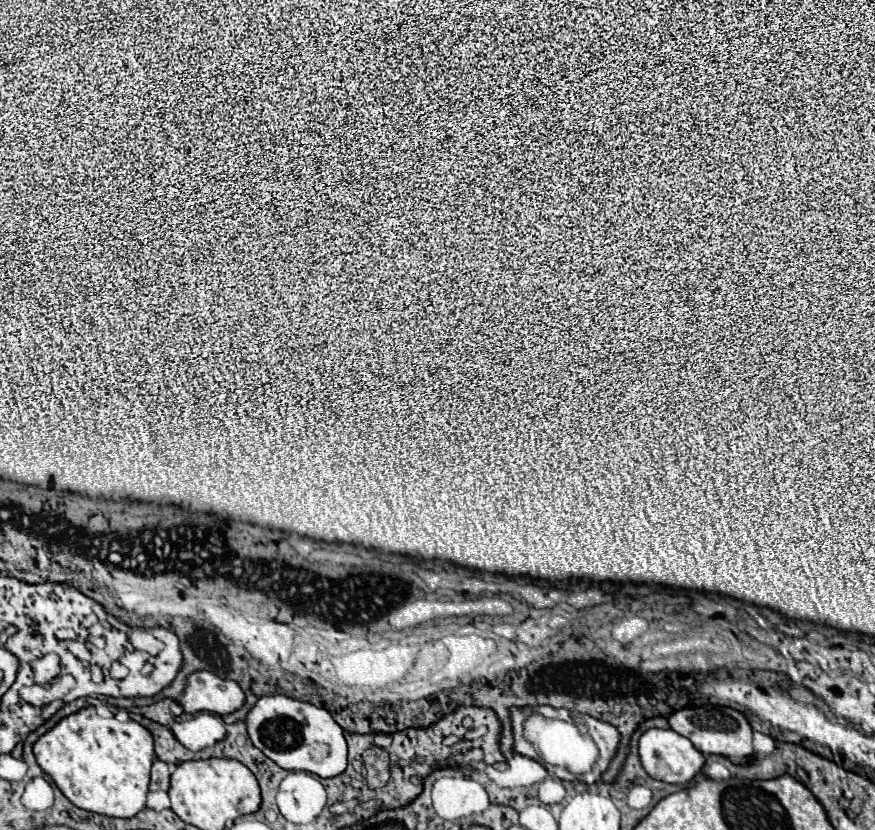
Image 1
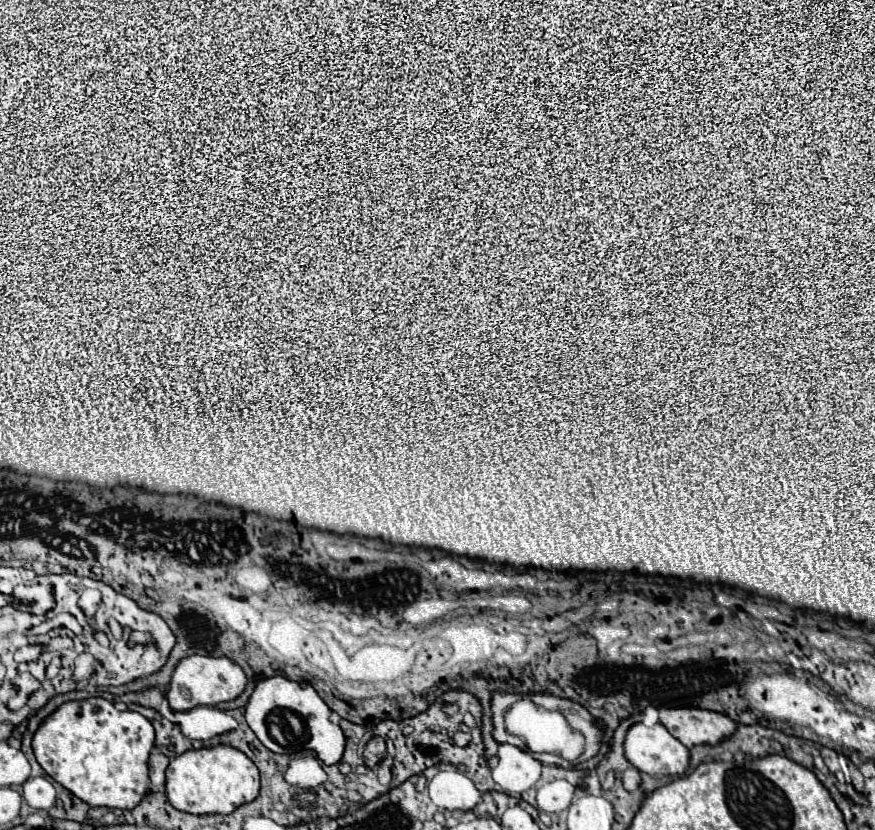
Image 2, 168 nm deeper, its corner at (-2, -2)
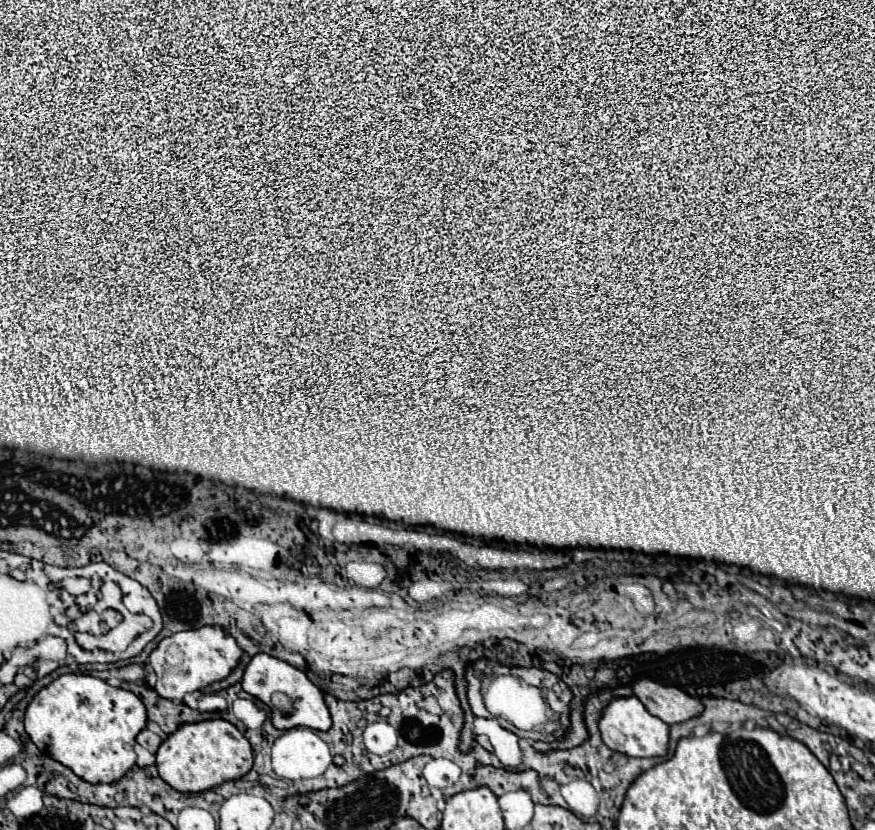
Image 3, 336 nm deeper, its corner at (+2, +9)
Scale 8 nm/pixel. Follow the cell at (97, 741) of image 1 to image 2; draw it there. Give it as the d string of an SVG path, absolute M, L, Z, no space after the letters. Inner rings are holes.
M104 698L66 702L50 714L32 738L38 764L50 778L68 788L88 806L134 810L150 792L148 758L154 748L154 728L138 712L118 712Z

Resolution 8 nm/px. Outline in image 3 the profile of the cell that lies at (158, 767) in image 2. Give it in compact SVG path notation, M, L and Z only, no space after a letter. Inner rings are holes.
M142 729L142 731L138 733L136 741L138 741L142 747L146 747L148 751L152 751L152 753L156 753L156 749L158 749L160 743L162 743L162 739L160 739L156 733L148 731L148 729Z

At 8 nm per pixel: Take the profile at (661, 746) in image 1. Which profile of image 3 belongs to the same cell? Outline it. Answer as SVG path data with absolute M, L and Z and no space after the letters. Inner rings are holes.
M616 697L616 699L612 699L602 709L598 729L600 729L604 745L610 747L612 751L620 751L620 753L630 755L630 757L666 755L668 725L662 719L650 715L636 697Z

